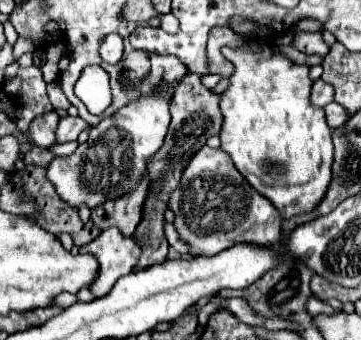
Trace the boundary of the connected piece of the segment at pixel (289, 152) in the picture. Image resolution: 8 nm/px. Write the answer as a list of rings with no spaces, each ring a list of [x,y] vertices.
[[[253,42],[253,46],[237,50],[223,48],[223,56],[235,64],[235,72],[231,74],[229,88],[221,96],[221,148],[231,154],[237,170],[279,210],[283,220],[313,212],[315,204],[323,200],[327,186],[331,184],[333,142],[331,128],[325,122],[325,112],[309,102],[313,84],[309,78],[309,68],[293,64],[267,42]]]

